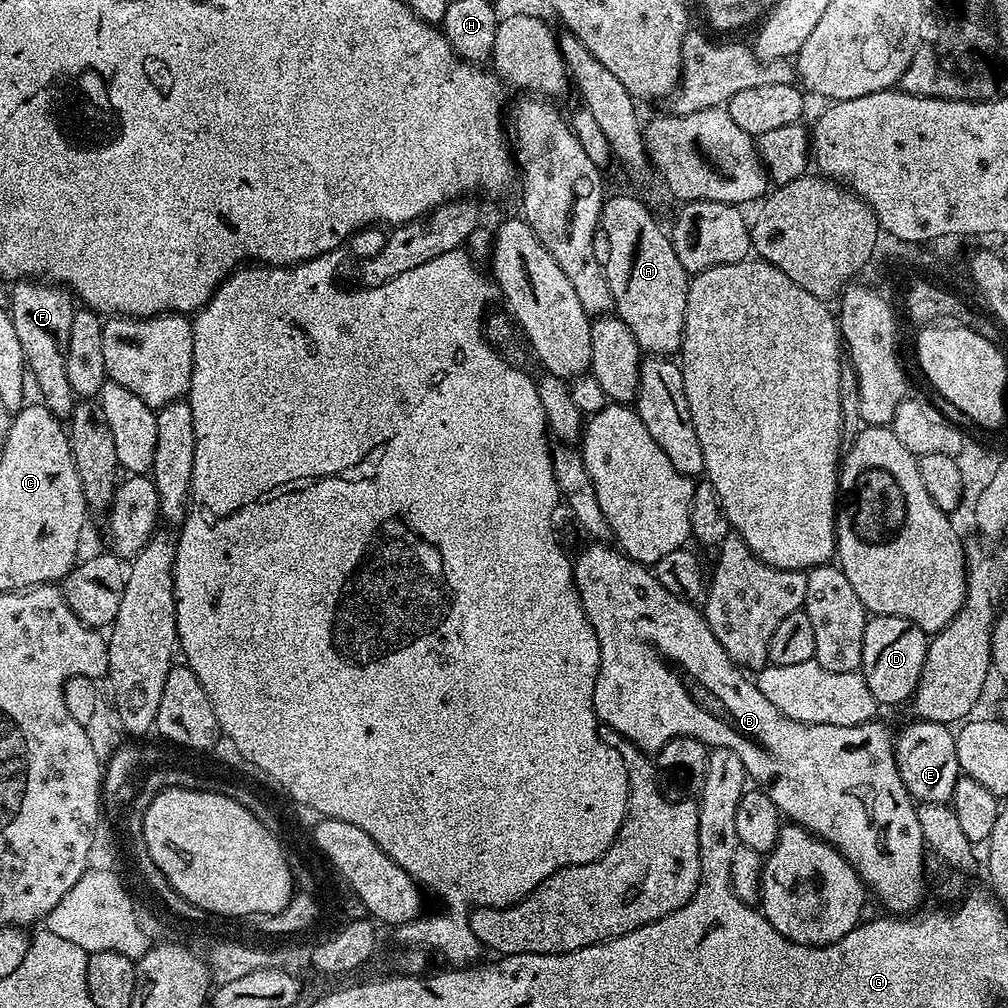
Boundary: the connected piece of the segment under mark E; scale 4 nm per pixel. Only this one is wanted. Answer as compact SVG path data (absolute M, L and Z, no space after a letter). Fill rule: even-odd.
M917 719L904 733L894 740L898 774L912 796L920 804L948 804L954 794L958 778L962 775L958 766L958 750L953 729L947 724L935 724Z

